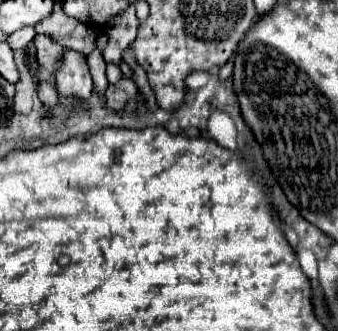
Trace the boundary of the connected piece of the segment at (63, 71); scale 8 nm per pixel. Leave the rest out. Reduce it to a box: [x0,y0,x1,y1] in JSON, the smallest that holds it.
[56,50,94,100]

